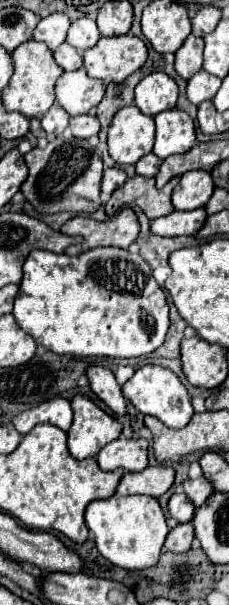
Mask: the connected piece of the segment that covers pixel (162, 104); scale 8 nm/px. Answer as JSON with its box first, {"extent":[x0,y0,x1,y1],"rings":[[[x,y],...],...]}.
{"extent":[136,73,178,115],"rings":[[[150,73],[136,85],[136,107],[144,115],[158,115],[176,105],[178,85],[166,73]]]}

